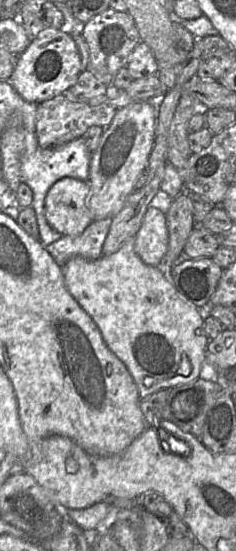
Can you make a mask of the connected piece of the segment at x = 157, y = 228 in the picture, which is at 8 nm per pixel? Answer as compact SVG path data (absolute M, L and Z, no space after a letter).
M150 206L134 239L134 249L141 260L149 266L157 266L168 249L169 233L166 214Z

